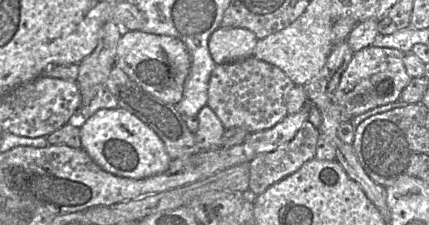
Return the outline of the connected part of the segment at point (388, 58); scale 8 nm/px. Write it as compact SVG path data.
M376 46L366 47L353 54L335 91L336 102L348 117L353 118L375 107L400 100L401 92L411 80L404 66L404 56L405 53L397 49Z

